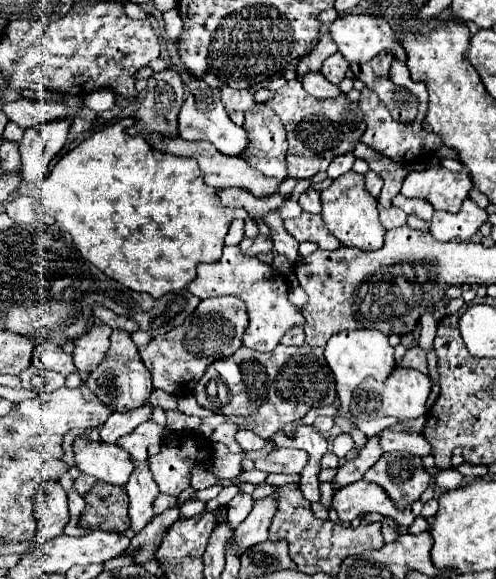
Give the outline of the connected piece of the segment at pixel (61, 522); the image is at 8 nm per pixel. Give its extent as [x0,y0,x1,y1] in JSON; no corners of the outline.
[35,482,69,546]

